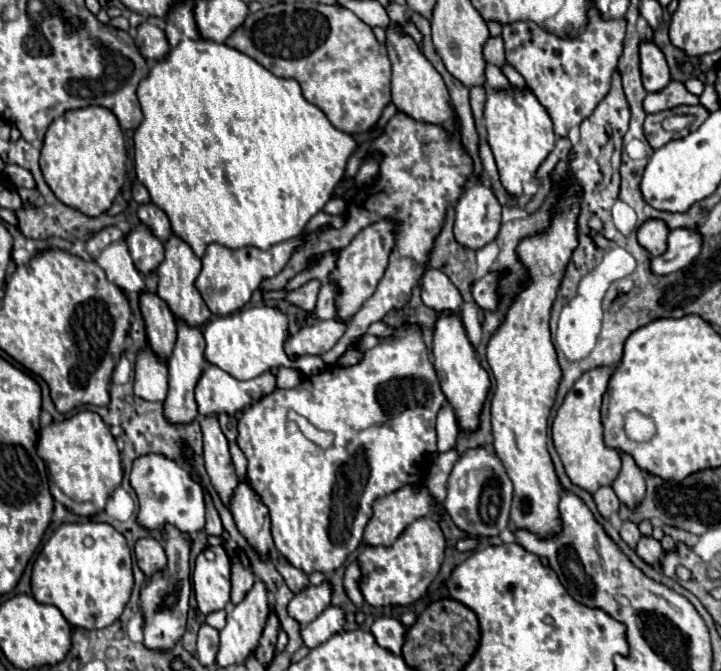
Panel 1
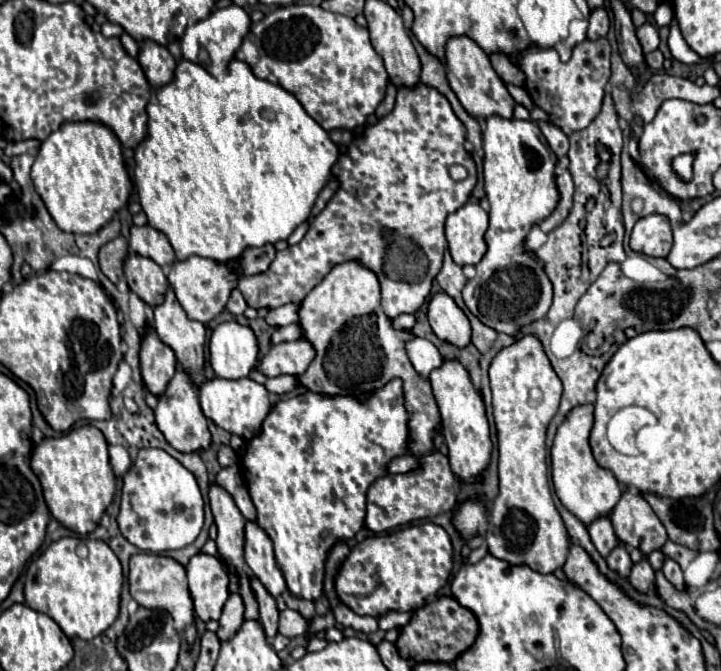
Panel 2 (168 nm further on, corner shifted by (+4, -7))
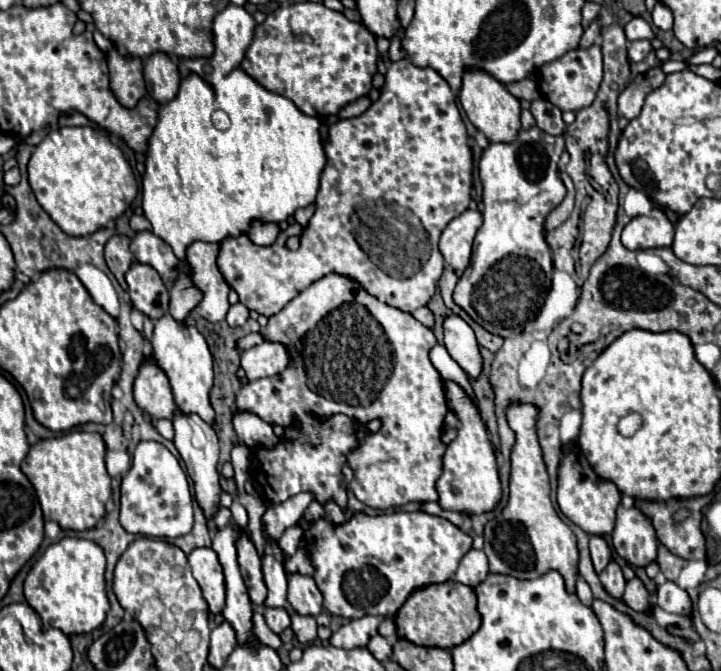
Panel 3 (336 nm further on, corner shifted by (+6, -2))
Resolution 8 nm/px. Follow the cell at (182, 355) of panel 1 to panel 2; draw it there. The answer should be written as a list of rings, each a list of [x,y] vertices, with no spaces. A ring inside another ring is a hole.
[[[176,368],[176,374],[170,380],[166,392],[158,398],[158,406],[154,414],[160,432],[166,436],[168,444],[178,452],[202,452],[210,448],[212,436],[208,434],[208,422],[198,402],[198,390],[190,384],[190,378],[180,368]]]

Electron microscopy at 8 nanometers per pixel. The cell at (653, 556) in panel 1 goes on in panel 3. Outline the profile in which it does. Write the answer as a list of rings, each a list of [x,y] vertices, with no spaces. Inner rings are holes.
[[[634,577],[626,583],[626,591],[622,595],[622,599],[636,611],[646,611],[650,607],[648,601],[648,591],[644,587],[644,583],[640,581],[640,577]]]

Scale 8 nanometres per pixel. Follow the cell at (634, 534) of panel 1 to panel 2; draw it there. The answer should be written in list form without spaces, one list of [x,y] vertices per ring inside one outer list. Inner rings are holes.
[[[616,546],[608,558],[606,558],[606,564],[610,570],[618,572],[620,578],[628,578],[630,576],[630,568],[632,568],[632,560],[628,556],[628,552],[624,550],[624,546]]]

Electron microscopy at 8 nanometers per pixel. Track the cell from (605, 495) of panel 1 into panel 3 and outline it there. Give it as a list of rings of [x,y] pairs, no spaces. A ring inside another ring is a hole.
[[[600,535],[590,537],[590,553],[592,553],[592,563],[594,563],[596,573],[600,573],[606,567],[606,563],[612,559],[610,545]]]

